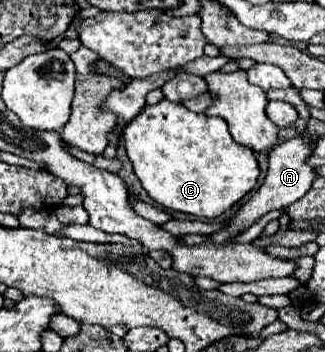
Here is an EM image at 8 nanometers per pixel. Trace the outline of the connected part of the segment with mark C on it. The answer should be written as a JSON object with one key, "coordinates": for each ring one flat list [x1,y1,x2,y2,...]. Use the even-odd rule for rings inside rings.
{"coordinates":[[162,99,160,103,144,105,124,127,122,139,146,193,172,211,214,219,240,201,260,175,254,153,236,145,224,119,194,113,182,103]]}

